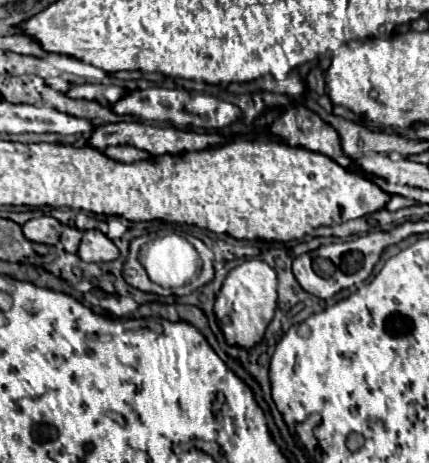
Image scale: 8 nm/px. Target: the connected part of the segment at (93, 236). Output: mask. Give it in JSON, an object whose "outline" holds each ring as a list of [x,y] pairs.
{"outline":[[[98,229],[84,231],[78,255],[86,263],[102,263],[102,261],[114,261],[118,259],[118,247]]]}

